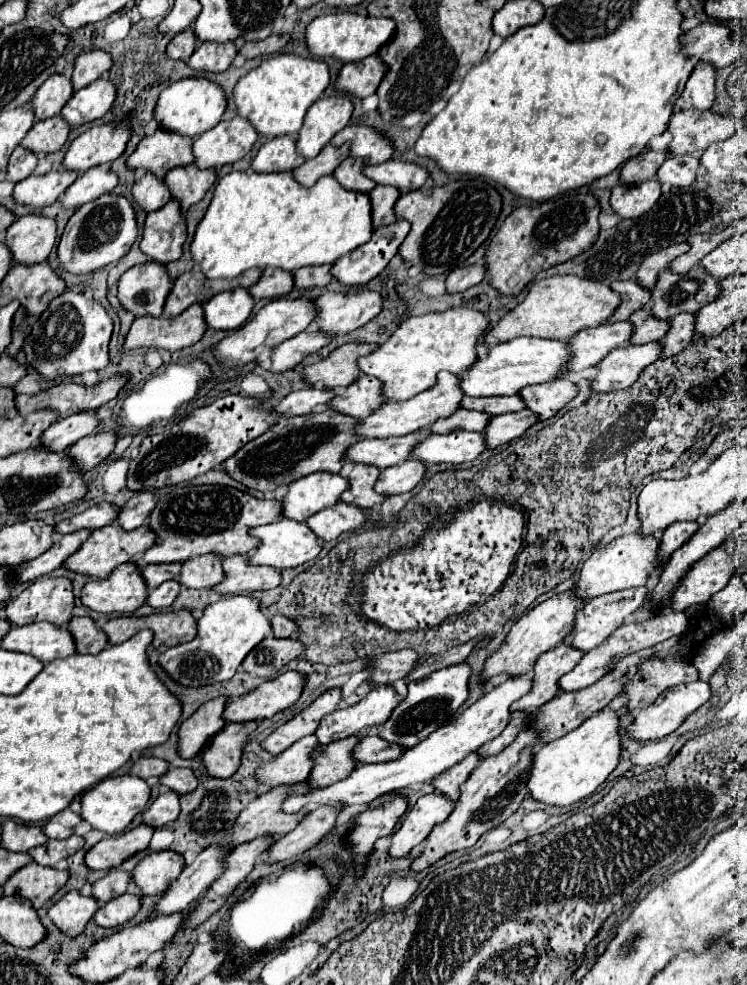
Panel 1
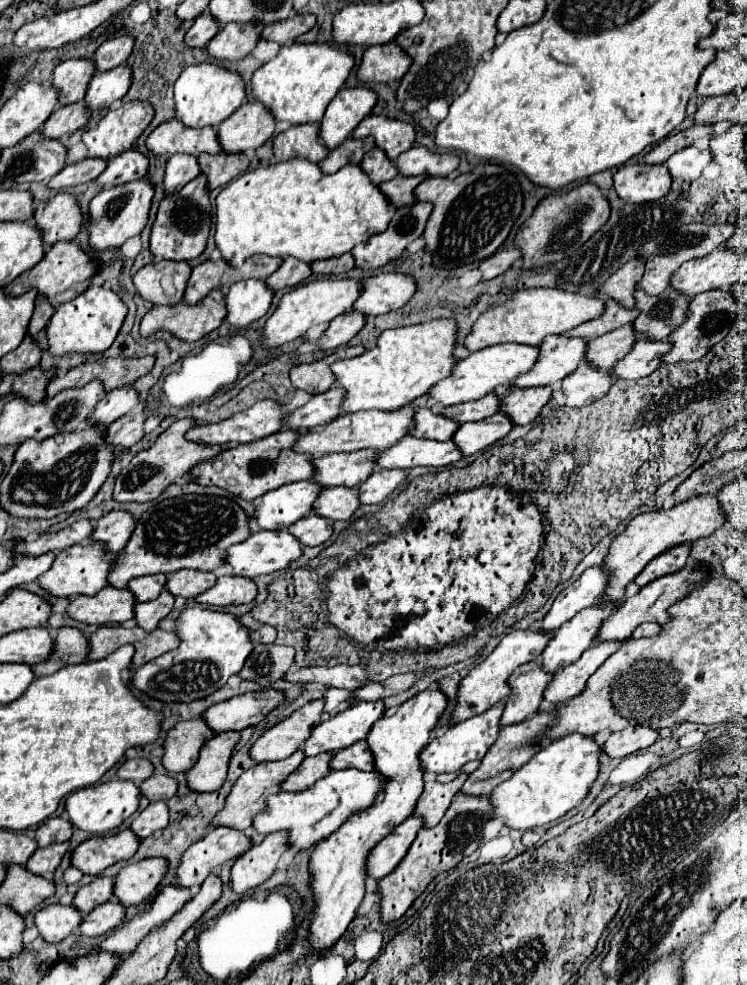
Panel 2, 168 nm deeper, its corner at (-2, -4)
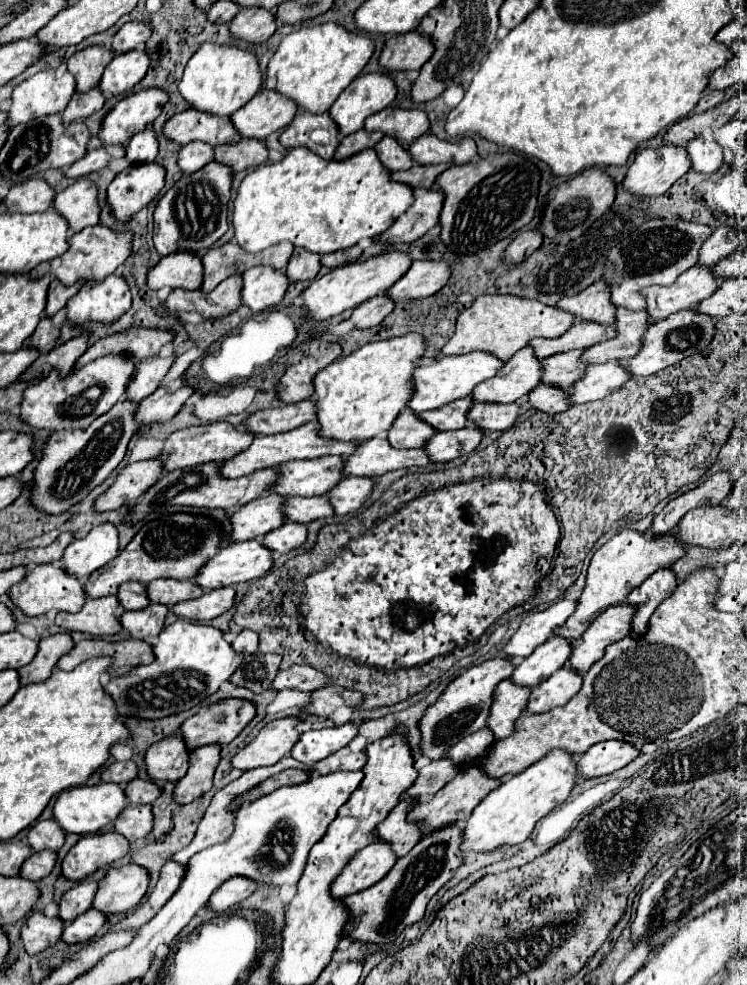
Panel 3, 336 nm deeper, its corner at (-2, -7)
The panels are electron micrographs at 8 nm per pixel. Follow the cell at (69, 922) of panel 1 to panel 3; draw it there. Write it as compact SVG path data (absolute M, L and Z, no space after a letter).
M32 912L22 926L22 942L28 954L38 954L60 940L64 930L62 918L48 918L42 912Z

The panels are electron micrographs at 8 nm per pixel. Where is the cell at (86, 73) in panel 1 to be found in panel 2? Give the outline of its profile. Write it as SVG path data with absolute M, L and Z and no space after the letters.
M120 35L120 37L112 37L108 41L104 41L94 55L94 63L98 71L108 71L116 65L122 65L128 55L134 49L134 37L132 35Z

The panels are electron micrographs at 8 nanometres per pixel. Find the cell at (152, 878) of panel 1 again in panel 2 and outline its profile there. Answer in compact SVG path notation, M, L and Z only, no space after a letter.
M144 859L122 867L116 875L114 897L124 907L142 903L150 893L156 891L166 873L166 865L168 863L164 859Z

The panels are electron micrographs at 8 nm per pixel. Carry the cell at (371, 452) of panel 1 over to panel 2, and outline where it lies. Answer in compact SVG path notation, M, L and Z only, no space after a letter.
M362 449L342 455L314 457L314 479L320 487L356 487L374 469L374 451Z

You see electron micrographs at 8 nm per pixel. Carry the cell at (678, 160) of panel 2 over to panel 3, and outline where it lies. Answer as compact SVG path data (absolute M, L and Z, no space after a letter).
M702 136L686 144L692 170L700 174L712 174L722 166L722 148L714 140L704 140Z

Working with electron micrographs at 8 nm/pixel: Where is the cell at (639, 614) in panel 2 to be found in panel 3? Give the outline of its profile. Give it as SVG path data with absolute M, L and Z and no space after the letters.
M618 604L604 610L582 634L582 638L574 646L574 654L570 656L570 666L584 674L598 658L602 658L604 650L630 634L630 618L634 610L630 606Z

